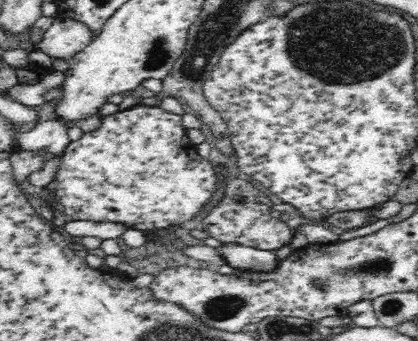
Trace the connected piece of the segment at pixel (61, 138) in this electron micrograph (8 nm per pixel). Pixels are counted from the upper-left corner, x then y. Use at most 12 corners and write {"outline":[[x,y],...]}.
{"outline":[[57,117],[17,131],[21,151],[61,156],[66,122]]}

